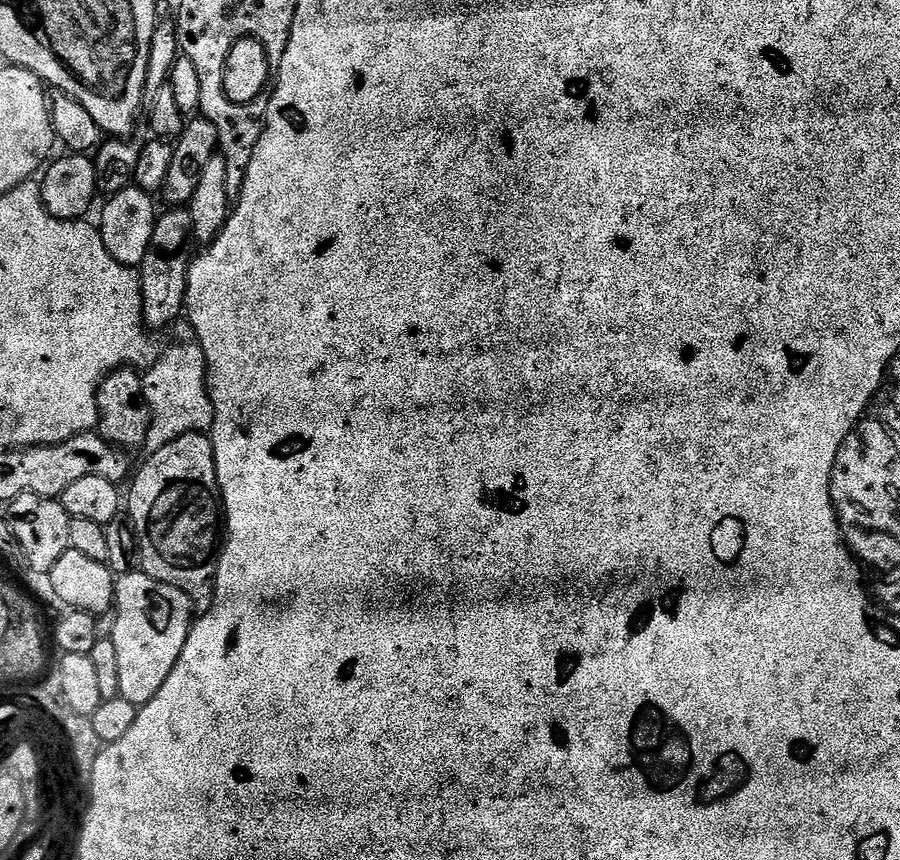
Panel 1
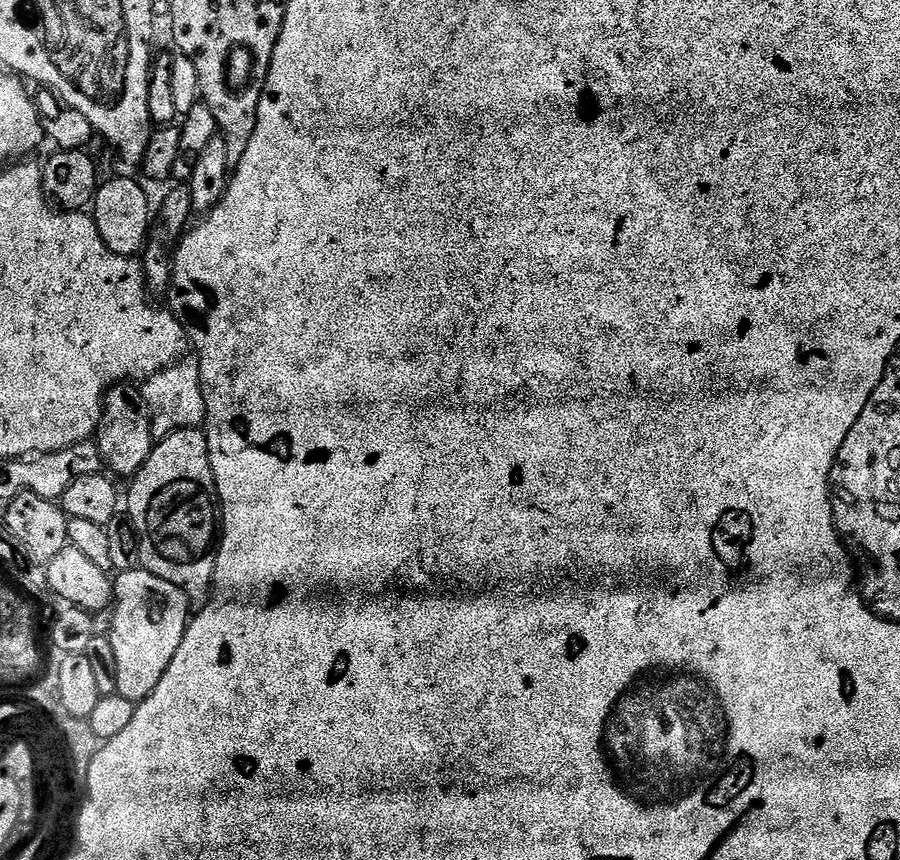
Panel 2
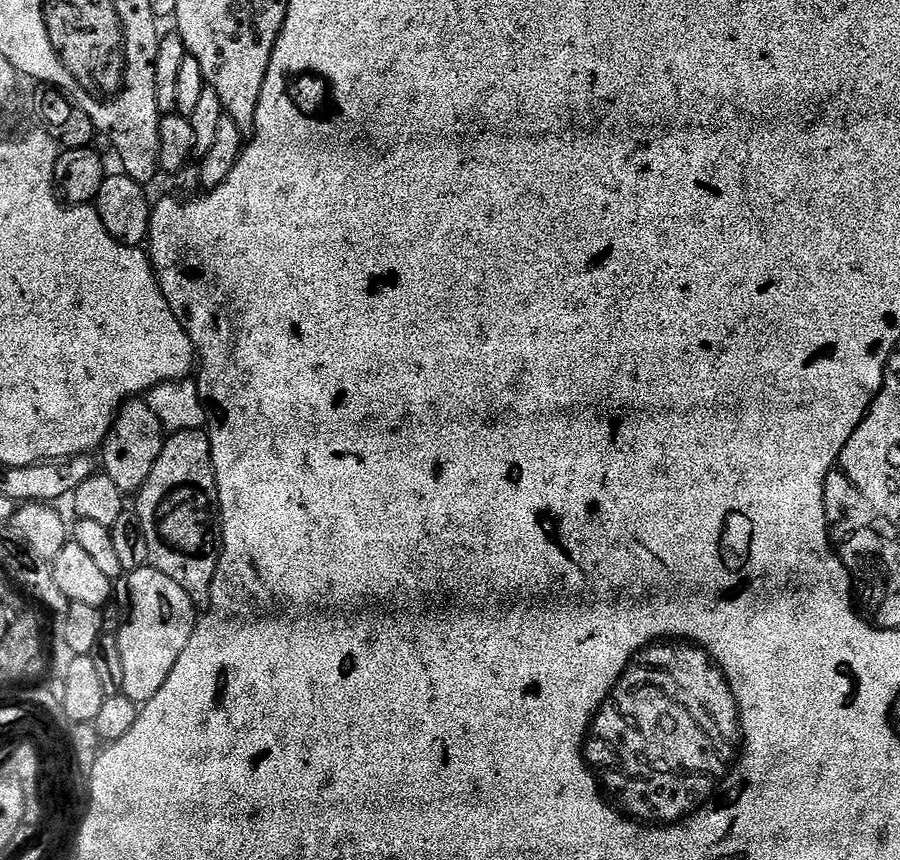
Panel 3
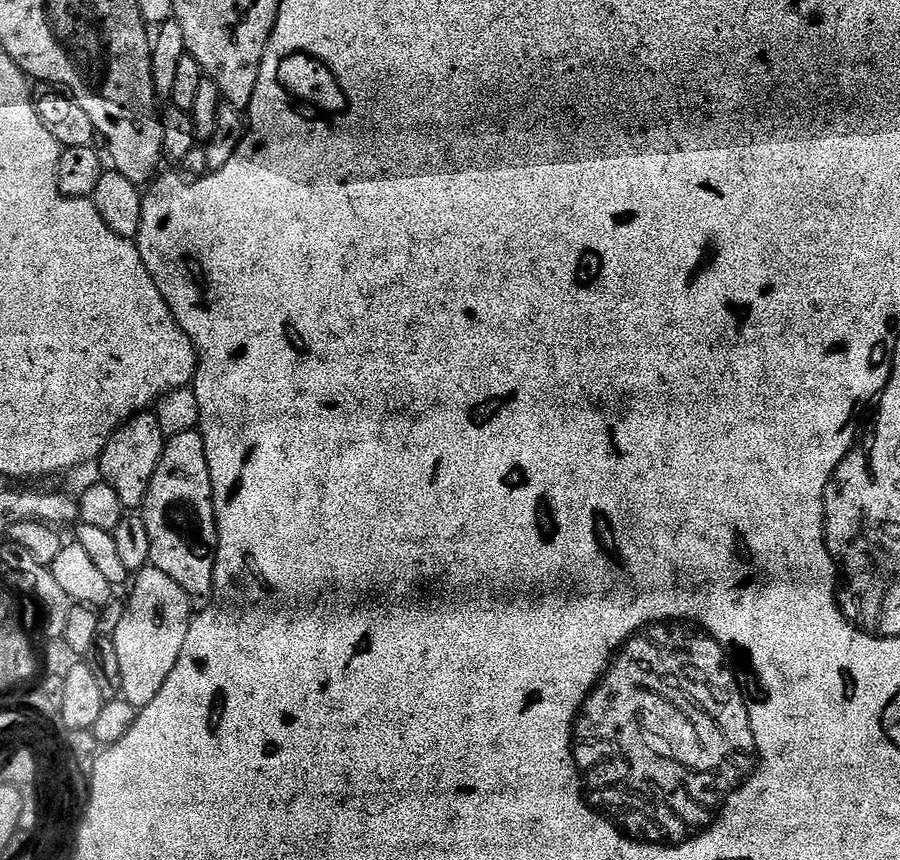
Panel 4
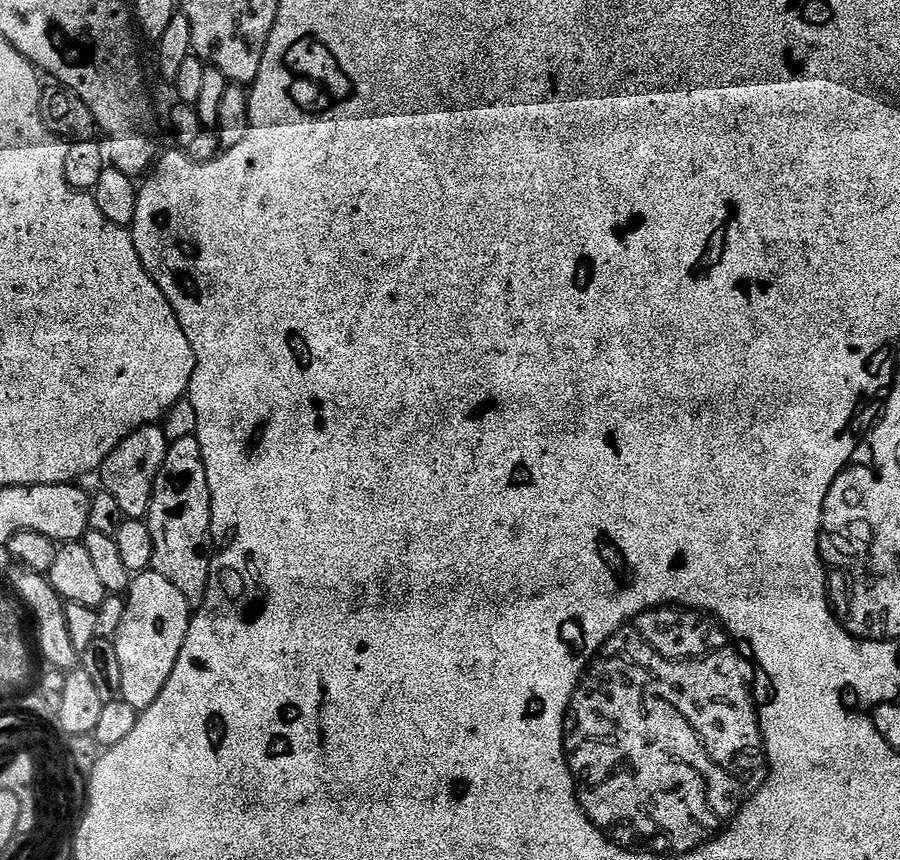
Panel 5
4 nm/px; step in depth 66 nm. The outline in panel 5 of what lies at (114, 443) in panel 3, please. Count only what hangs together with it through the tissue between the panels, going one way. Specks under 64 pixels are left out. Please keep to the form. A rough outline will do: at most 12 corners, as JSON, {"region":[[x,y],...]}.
{"region":[[135,428],[98,469],[127,519],[147,517],[168,438]]}

